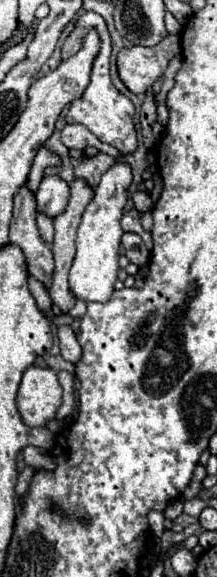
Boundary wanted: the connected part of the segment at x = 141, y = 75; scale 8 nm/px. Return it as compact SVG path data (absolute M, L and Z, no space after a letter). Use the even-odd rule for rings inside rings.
M166 36L152 48L122 48L116 58L120 80L130 92L144 94L164 74L170 60L180 52L180 36Z

